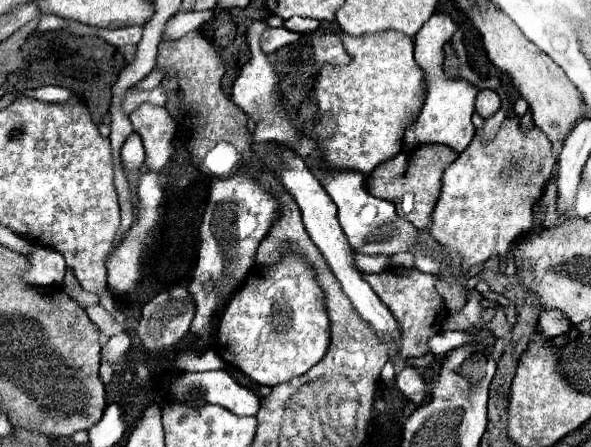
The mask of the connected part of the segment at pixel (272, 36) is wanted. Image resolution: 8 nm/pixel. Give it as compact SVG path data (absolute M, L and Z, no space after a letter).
M282 26L282 28L266 28L266 32L262 34L260 44L262 44L262 50L264 50L266 54L272 54L272 52L276 52L278 48L296 42L298 38L300 38L300 34L290 32L290 30L286 30L284 26Z

